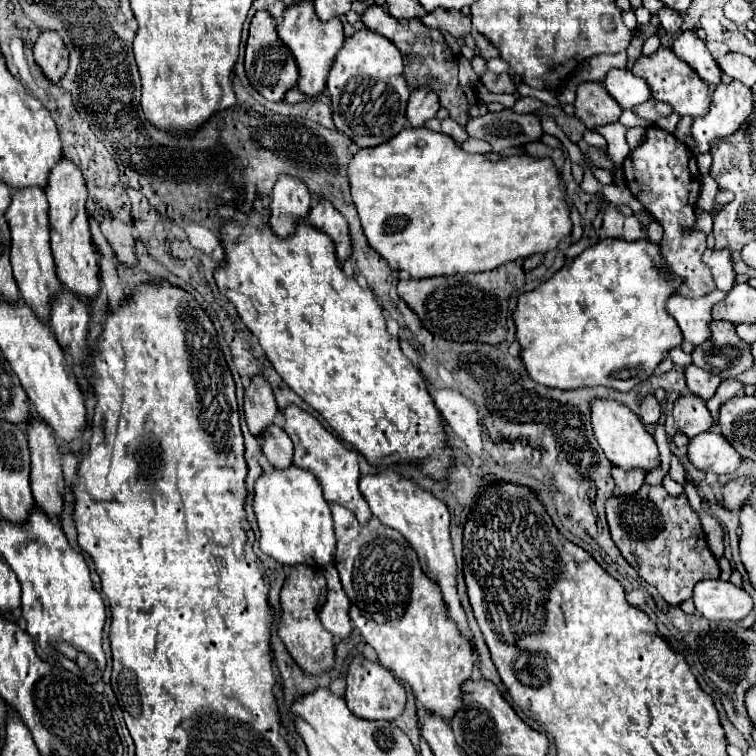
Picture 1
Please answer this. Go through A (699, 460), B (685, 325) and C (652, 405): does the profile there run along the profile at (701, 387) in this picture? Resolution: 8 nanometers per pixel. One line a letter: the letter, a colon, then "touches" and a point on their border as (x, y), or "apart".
A: apart
B: apart
C: apart

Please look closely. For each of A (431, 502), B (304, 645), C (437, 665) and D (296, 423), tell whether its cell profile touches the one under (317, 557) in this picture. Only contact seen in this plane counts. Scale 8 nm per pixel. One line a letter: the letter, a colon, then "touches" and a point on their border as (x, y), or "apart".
A: apart
B: touches (306, 566)
C: touches (334, 531)
D: touches (317, 479)

